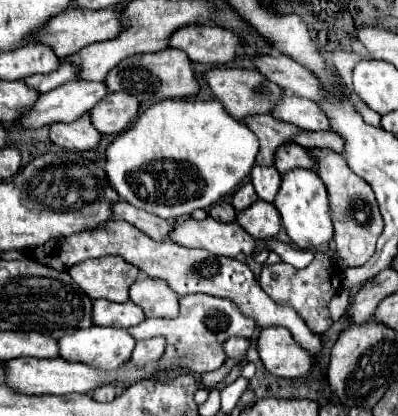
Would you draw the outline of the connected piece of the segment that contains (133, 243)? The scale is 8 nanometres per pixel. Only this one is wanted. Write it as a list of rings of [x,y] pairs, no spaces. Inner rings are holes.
[[[113,218],[107,220],[105,224],[95,226],[95,228],[87,228],[83,232],[45,242],[43,246],[29,248],[29,256],[35,262],[39,262],[43,266],[49,266],[49,268],[55,268],[59,272],[67,272],[73,264],[79,264],[83,260],[97,258],[97,256],[111,256],[111,254],[121,256],[125,262],[133,264],[135,268],[145,272],[149,278],[165,280],[173,288],[173,292],[177,292],[177,296],[209,294],[209,296],[217,296],[217,298],[229,298],[229,300],[233,300],[233,304],[237,304],[237,308],[245,316],[253,318],[257,326],[261,326],[261,328],[271,326],[271,324],[285,326],[291,332],[291,336],[295,338],[295,342],[313,356],[315,366],[319,368],[319,356],[321,356],[321,350],[323,350],[321,336],[311,332],[307,328],[305,320],[301,320],[301,316],[297,316],[297,312],[293,312],[293,308],[289,308],[285,304],[275,304],[275,300],[271,300],[261,290],[261,286],[255,280],[249,266],[241,260],[215,256],[215,254],[205,252],[205,250],[185,248],[185,246],[179,246],[171,240],[155,242],[147,234],[143,234],[141,230],[131,226],[129,222],[113,220]]]

